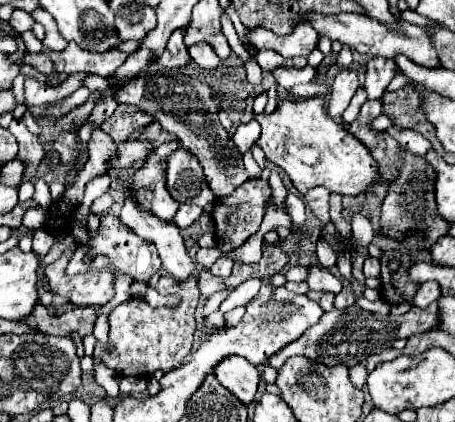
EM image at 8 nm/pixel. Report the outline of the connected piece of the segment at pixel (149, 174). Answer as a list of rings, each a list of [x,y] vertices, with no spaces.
[[[164,143],[160,145],[150,159],[146,159],[144,167],[140,167],[132,175],[132,185],[142,209],[158,215],[160,219],[172,221],[180,203],[172,199],[166,189],[166,159],[180,147],[180,143]]]

